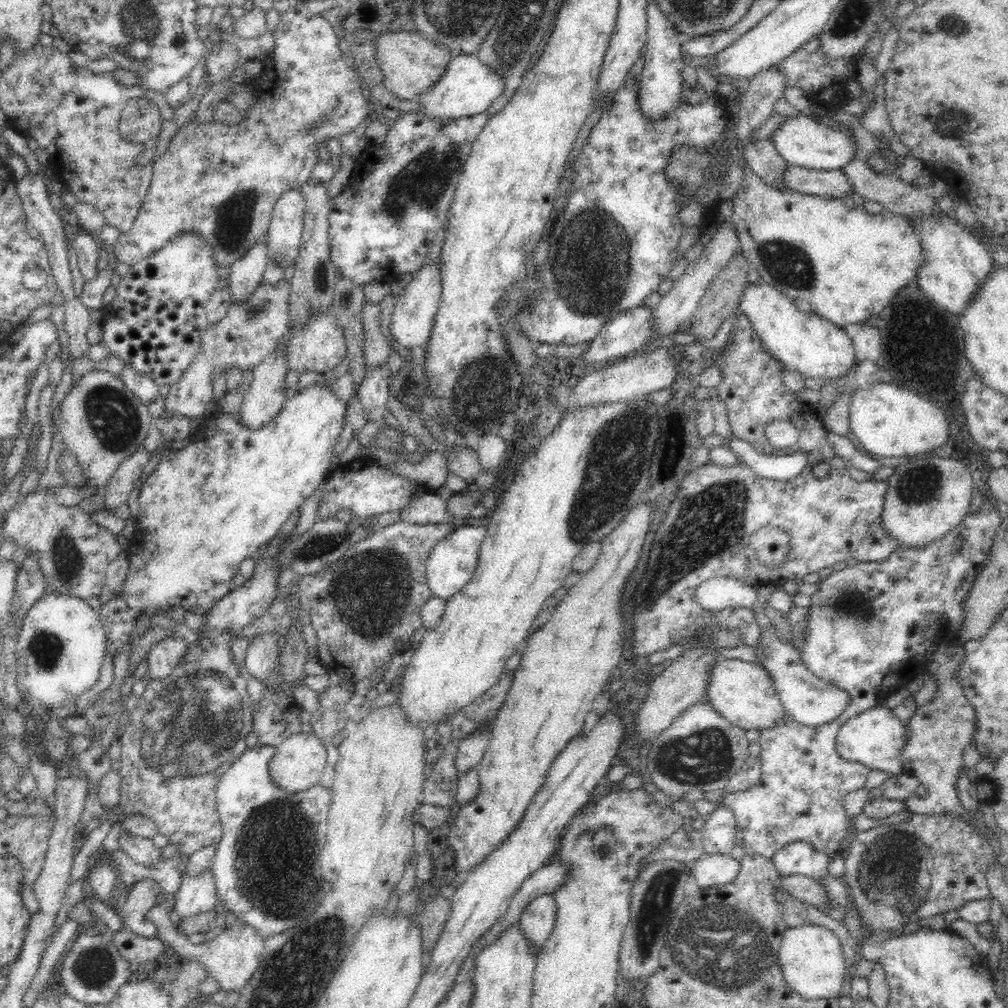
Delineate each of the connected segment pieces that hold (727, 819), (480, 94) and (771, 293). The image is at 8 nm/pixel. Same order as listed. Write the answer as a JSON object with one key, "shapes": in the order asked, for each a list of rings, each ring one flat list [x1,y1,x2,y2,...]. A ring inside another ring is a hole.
{"shapes":[[[726,803,714,809,700,830,702,852,708,854,728,853,735,845,736,815]],[[476,54,470,56,454,56,446,64,442,76,424,92,415,98,420,107,419,113,428,120,444,121,458,117,472,116,490,108,490,103,498,97,504,87,505,80,488,66,478,61]],[[749,282,740,296,737,308,751,322,766,350,783,368,797,370,802,375,820,380,836,378,854,366,853,341,844,329,814,312,798,311,794,300,784,296,770,284]]]}

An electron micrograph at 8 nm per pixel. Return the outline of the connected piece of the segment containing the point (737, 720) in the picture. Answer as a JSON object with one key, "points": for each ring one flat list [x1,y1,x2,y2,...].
{"points":[[720,658,707,672,704,694,704,702,711,704,724,720,746,730,768,728,788,718,778,700,779,695,772,688,768,673,756,662]]}

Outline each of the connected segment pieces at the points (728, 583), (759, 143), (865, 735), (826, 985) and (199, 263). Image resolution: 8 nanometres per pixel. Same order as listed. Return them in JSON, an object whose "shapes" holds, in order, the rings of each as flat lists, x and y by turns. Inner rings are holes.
{"shapes":[[[717,576,698,585,696,599,709,611,757,609,758,587,746,586,739,580]],[[769,138,746,142,741,153,741,159,758,178,778,190,788,189,781,183,781,172,788,162,776,153]],[[878,704,848,718,838,729,835,738,837,753,849,762,862,763,866,768,900,775,904,772,902,751,906,742,905,722,896,718,891,709]],[[817,924,788,927,781,938,778,960,786,983,803,998,837,998,841,994,846,965,841,942,830,929]],[[186,231,168,240,162,248,133,264,121,278,112,303,103,311,102,333,110,351,122,362,130,361,138,371,160,384,175,383,197,355,203,330,208,324,204,306,219,282,214,249,198,233]]]}

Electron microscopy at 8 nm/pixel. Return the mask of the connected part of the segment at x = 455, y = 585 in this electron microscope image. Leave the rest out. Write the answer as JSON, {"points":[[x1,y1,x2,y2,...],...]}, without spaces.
{"points":[[459,522,454,525,453,531,448,536,444,536,440,542,434,544,426,560,426,582,434,597,447,600,456,596,462,585,474,576,480,546,485,536,485,526,469,526]]}

